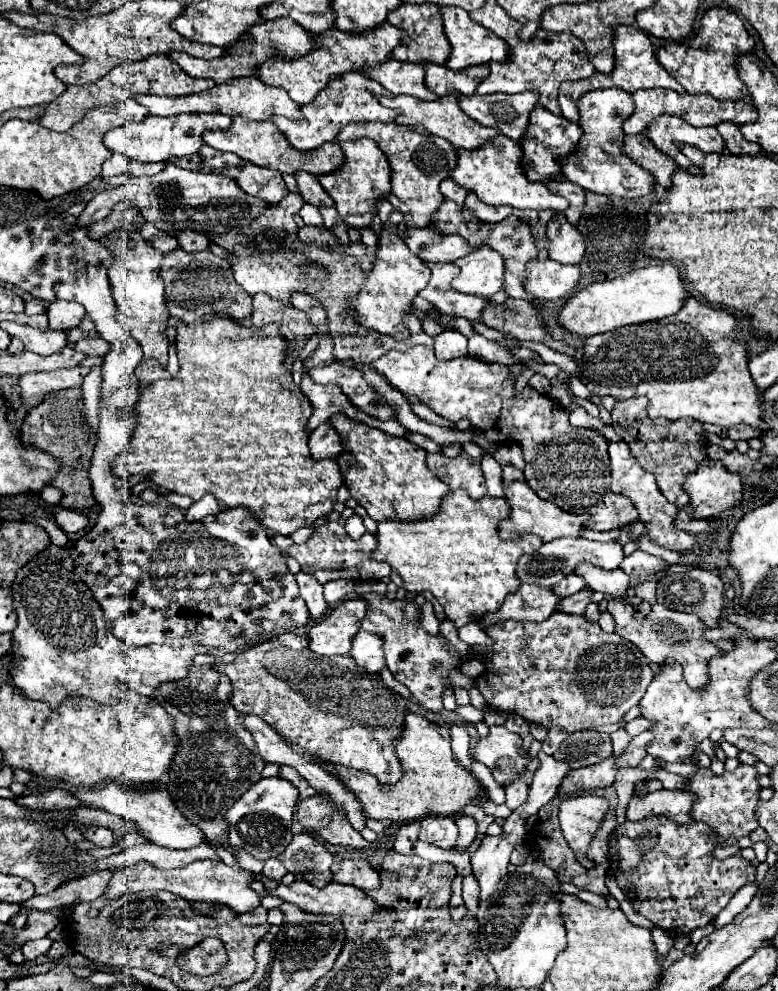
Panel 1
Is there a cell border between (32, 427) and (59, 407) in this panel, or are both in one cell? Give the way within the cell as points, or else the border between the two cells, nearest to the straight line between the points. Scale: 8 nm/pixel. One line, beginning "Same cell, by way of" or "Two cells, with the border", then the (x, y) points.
Same cell, by way of (35, 430), (35, 413)

